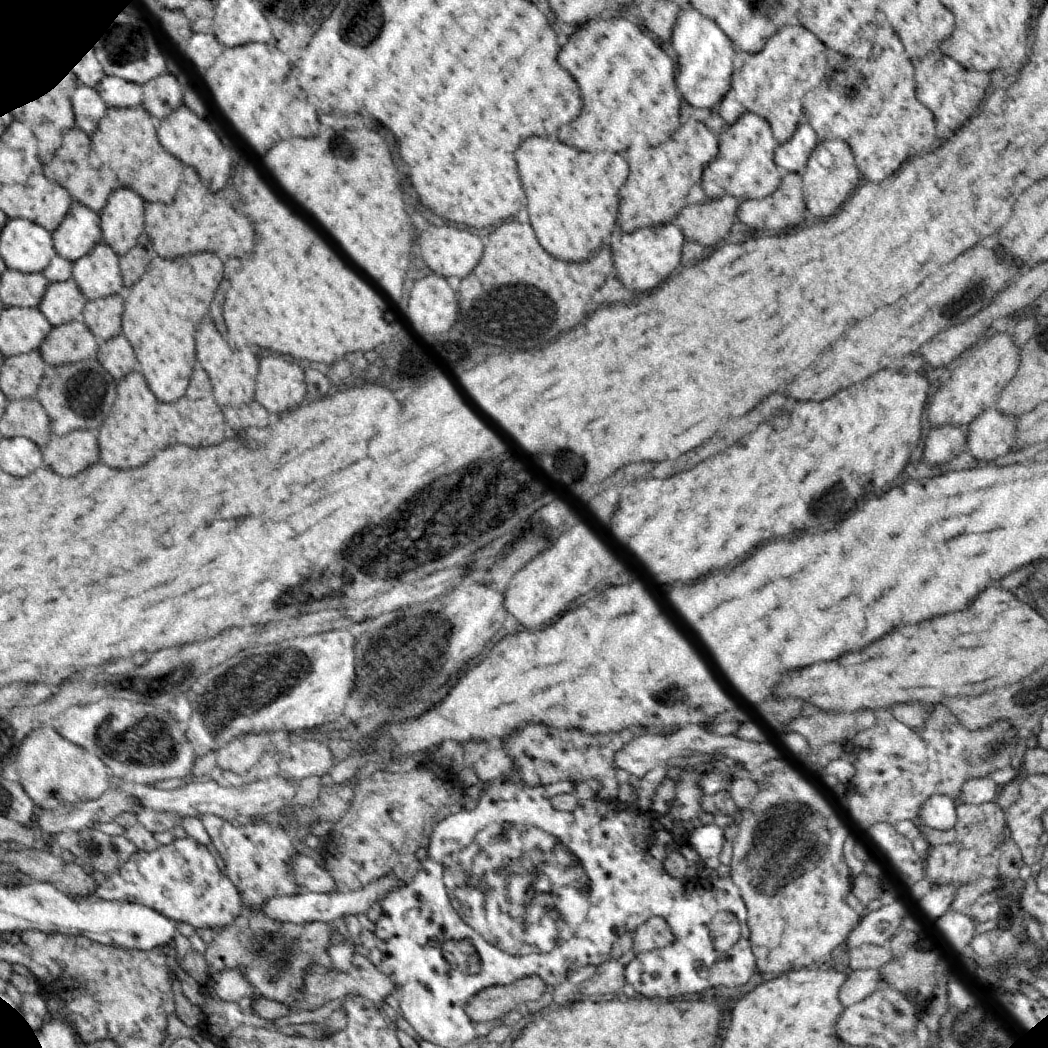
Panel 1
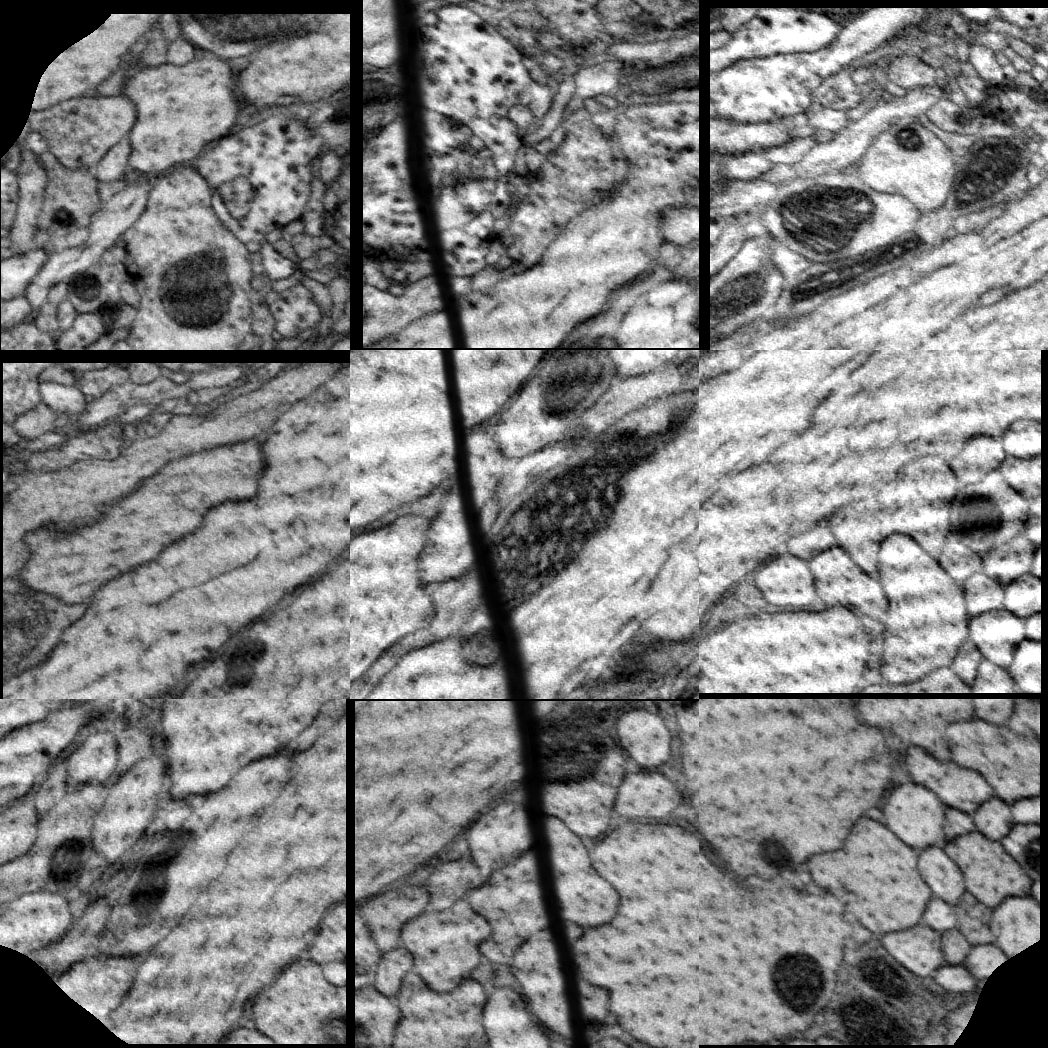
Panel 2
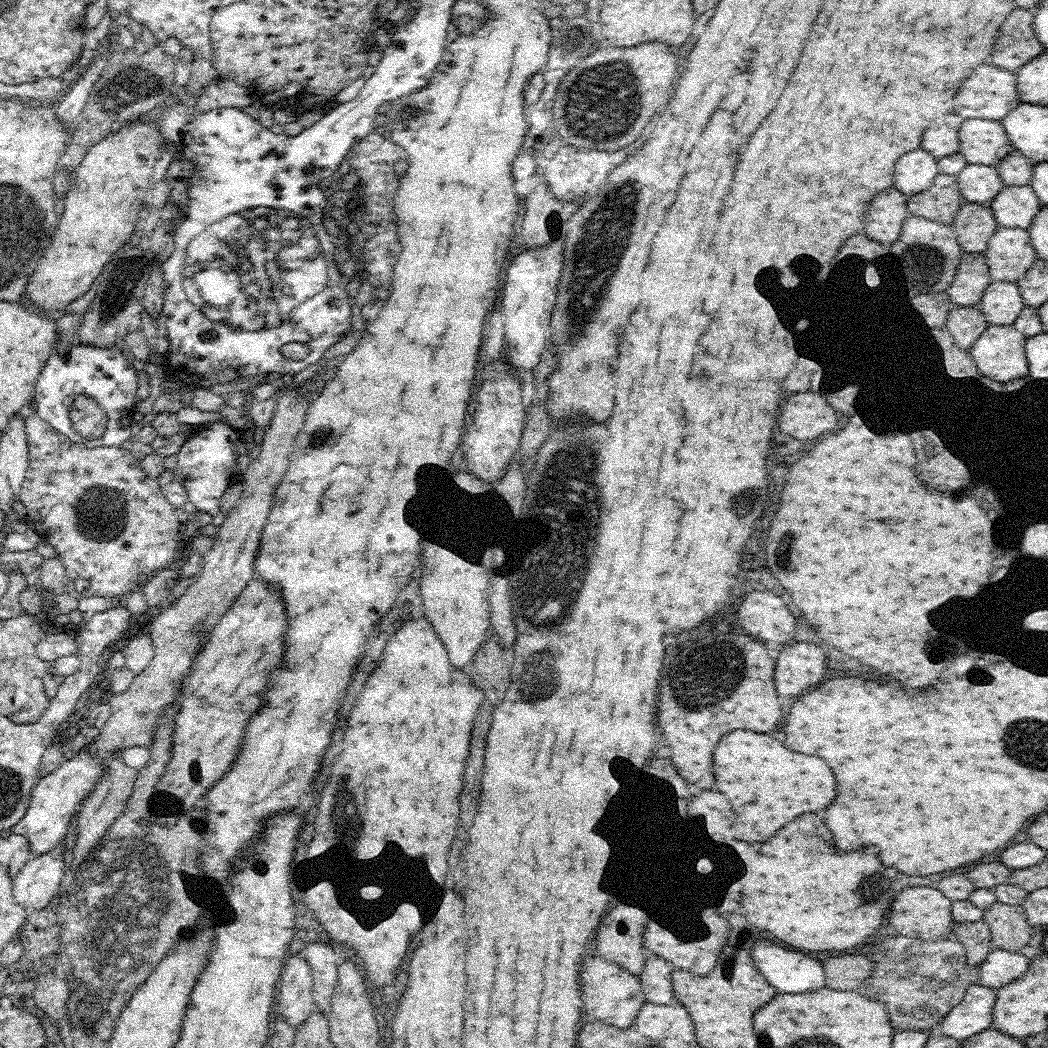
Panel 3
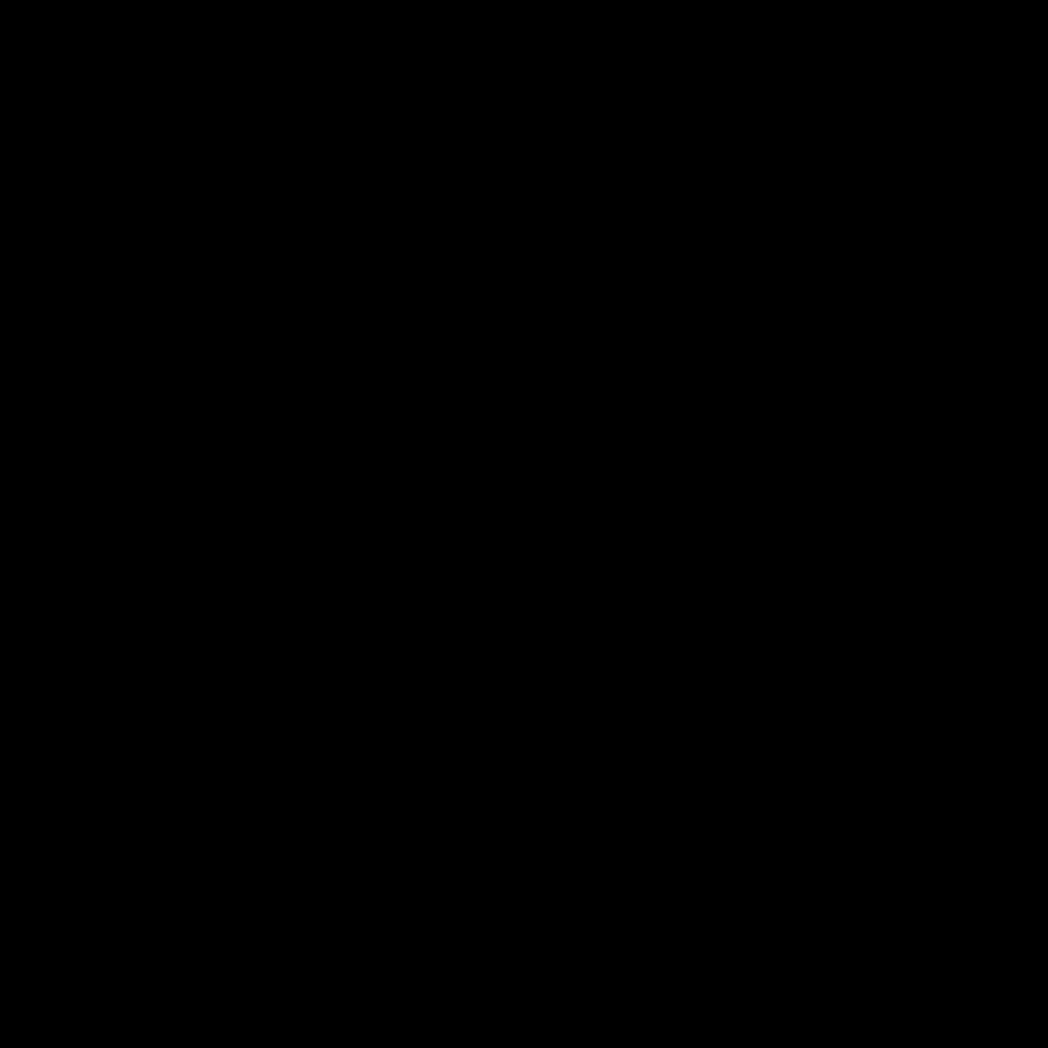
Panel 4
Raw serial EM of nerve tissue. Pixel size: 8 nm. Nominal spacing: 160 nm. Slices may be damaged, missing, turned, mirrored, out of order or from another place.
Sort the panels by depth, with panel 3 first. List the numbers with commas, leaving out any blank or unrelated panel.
3, 2, 1

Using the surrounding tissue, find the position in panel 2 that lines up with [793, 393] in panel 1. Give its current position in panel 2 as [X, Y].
[308, 728]

